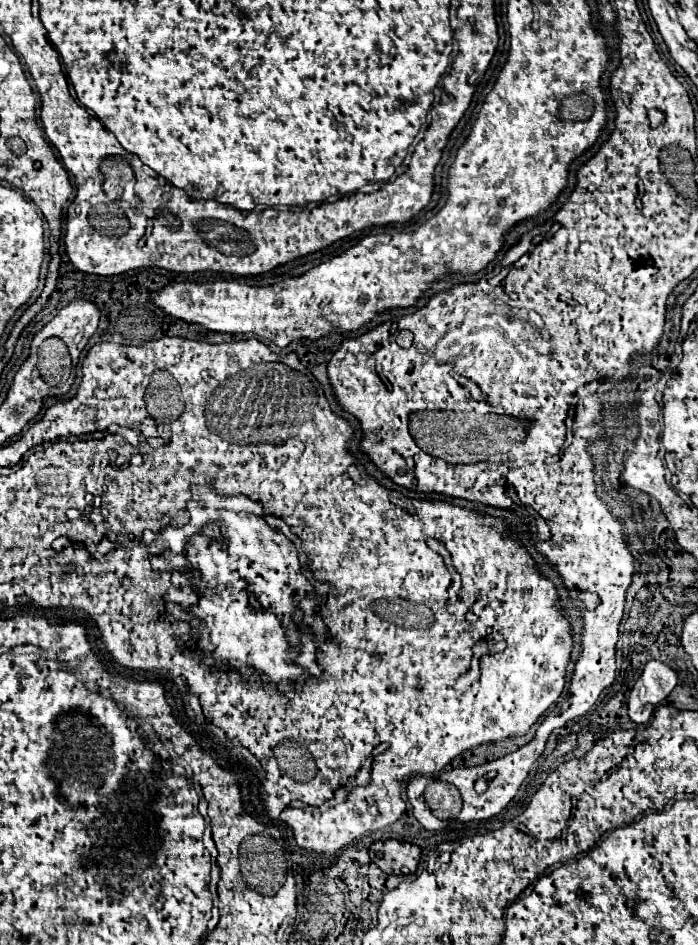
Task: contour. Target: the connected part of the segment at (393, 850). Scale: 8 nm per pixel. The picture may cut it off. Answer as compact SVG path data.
M396 839L376 841L370 847L370 857L384 873L396 873L402 867L408 867L414 873L420 861L420 847Z

